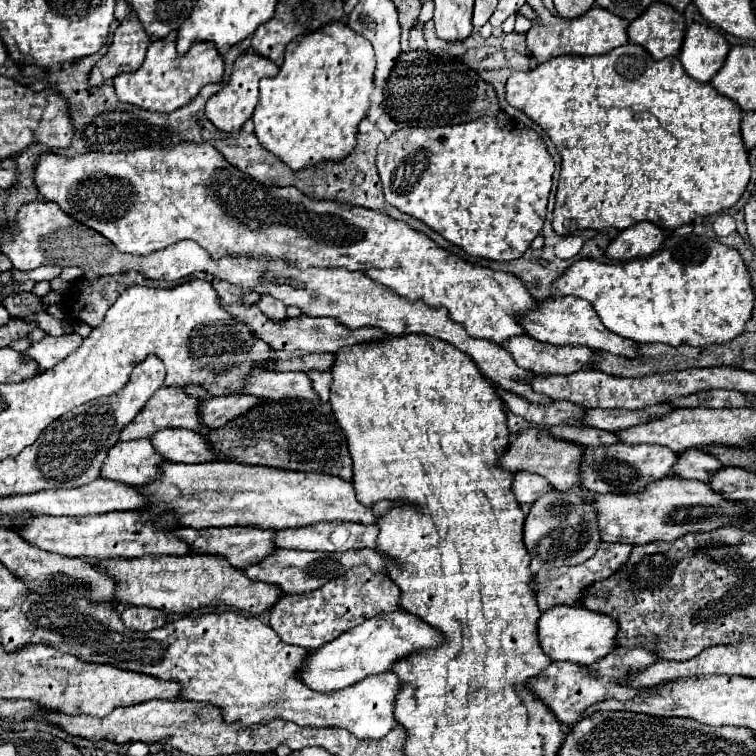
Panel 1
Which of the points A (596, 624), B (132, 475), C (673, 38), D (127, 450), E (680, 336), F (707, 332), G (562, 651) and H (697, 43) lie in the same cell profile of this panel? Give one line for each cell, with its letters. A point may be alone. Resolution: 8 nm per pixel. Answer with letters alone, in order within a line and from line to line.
A G
B D
C
E F
H

